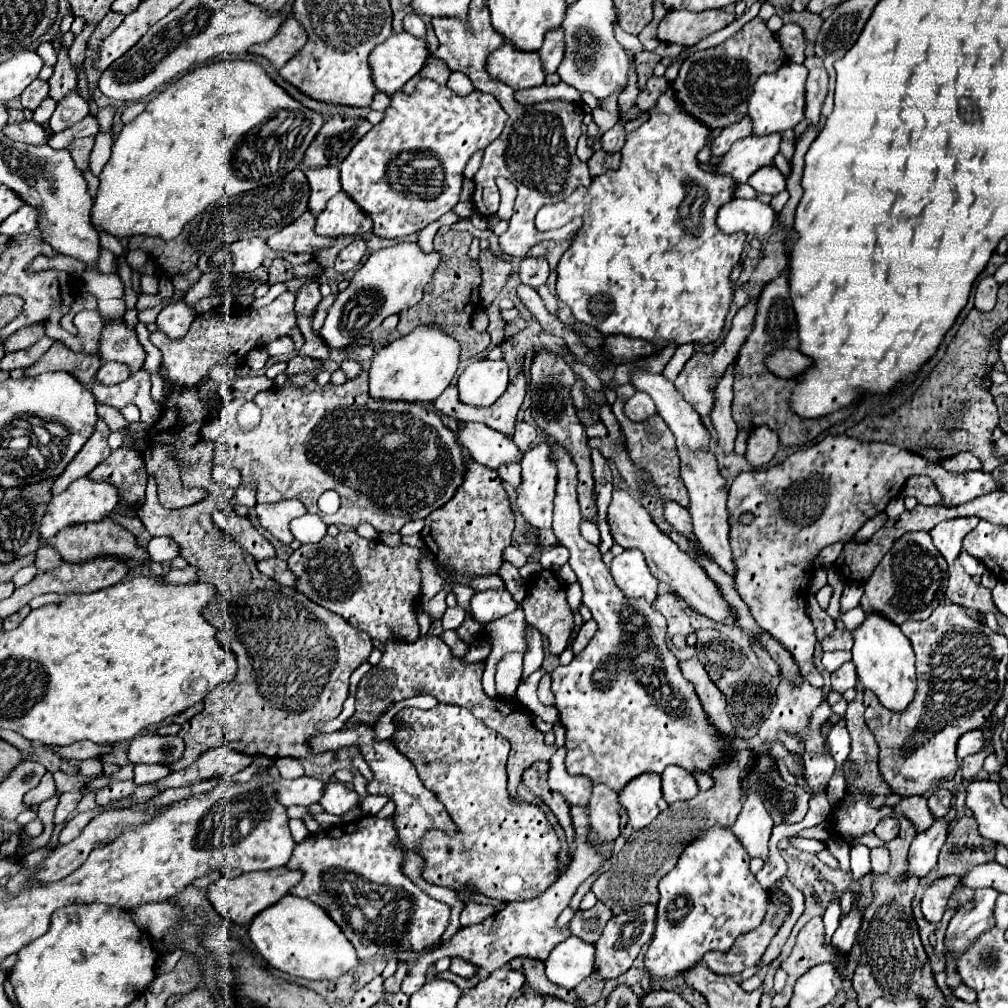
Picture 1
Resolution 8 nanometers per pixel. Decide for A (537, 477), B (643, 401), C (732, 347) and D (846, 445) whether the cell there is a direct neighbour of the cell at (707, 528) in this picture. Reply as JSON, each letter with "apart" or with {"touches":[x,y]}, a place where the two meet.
{"A":"apart","B":{"touches":[650,397]},"C":{"touches":[686,400]},"D":{"touches":[728,533]}}

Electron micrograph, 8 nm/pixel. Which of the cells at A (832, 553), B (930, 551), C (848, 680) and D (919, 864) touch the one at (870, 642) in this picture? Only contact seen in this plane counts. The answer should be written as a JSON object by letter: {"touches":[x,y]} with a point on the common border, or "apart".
{"A":"apart","B":{"touches":[885,616]},"C":{"touches":[855,669]},"D":"apart"}

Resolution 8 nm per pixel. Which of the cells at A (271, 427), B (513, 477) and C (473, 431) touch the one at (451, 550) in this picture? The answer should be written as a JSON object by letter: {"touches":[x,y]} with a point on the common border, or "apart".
{"A":{"touches":[455,489]},"B":{"touches":[499,476]},"C":{"touches":[479,462]}}

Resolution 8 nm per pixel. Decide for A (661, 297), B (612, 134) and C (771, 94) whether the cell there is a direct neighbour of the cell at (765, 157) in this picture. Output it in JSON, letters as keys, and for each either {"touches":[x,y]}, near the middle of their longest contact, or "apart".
{"A":{"touches":[729,175]},"B":"apart","C":{"touches":[767,133]}}

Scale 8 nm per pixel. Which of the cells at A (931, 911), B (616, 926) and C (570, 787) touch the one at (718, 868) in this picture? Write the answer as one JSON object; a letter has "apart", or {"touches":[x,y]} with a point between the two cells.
{"A":"apart","B":{"touches":[654,924]},"C":"apart"}

